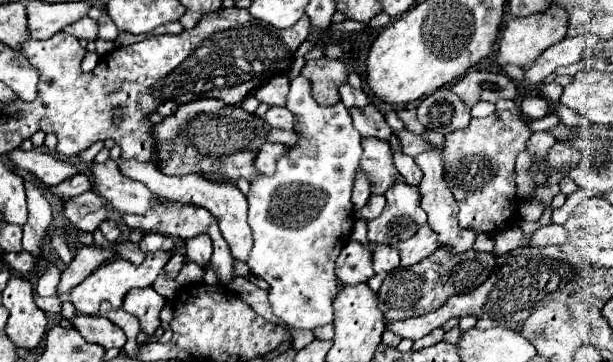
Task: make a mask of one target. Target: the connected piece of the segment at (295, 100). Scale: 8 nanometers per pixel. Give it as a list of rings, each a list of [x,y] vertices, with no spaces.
[[[300,73],[292,79],[286,107],[296,115],[296,133],[300,135],[300,145],[290,147],[290,151],[276,163],[276,173],[272,177],[260,175],[248,193],[248,223],[254,233],[254,247],[248,259],[250,271],[268,283],[268,303],[272,313],[294,329],[316,329],[334,321],[332,301],[338,293],[338,279],[334,273],[334,261],[342,247],[350,241],[354,227],[352,209],[352,183],[354,173],[362,155],[362,135],[354,129],[352,117],[344,105],[322,107],[312,97],[312,83]]]

